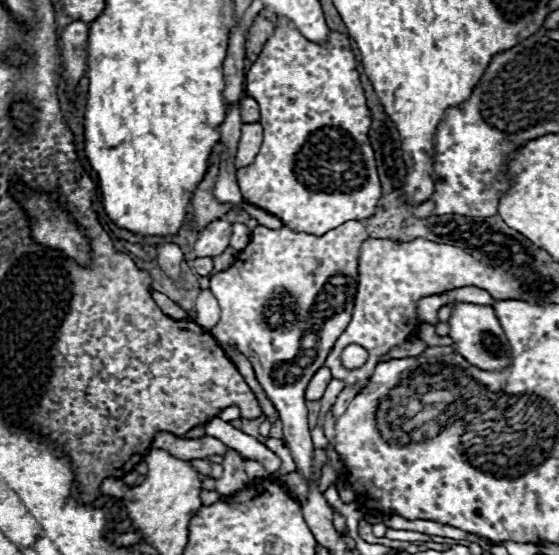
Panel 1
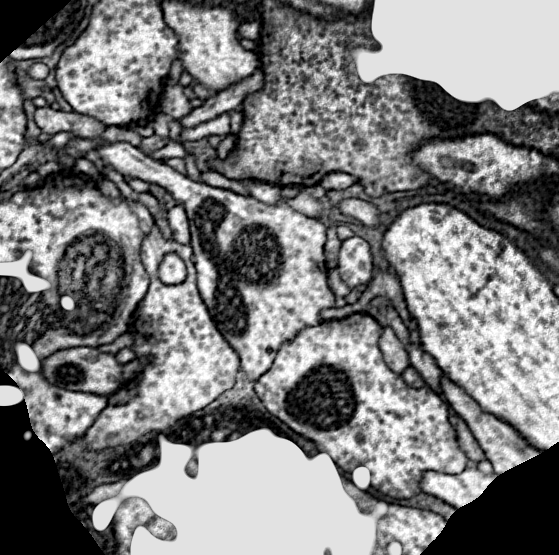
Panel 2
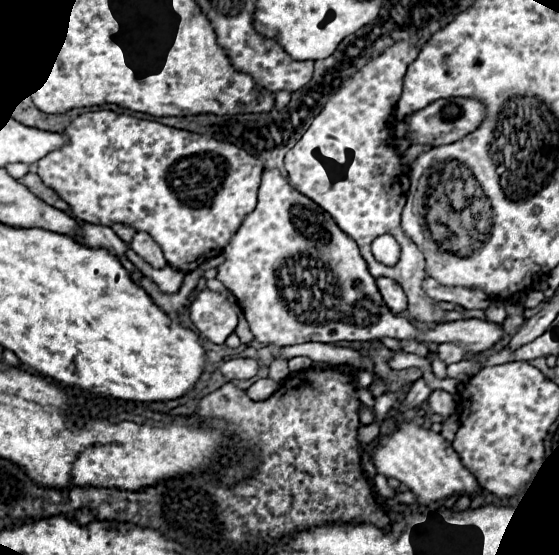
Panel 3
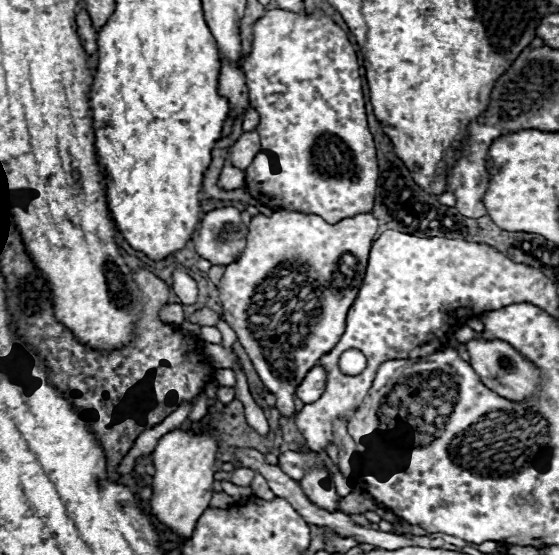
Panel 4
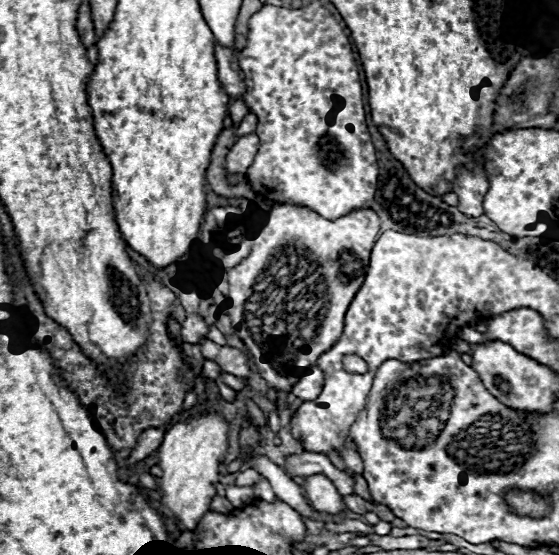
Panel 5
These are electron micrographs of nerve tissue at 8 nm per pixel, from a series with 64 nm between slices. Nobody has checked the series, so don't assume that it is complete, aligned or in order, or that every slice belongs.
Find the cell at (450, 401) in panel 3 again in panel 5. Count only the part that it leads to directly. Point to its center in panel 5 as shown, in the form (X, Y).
(249, 478)

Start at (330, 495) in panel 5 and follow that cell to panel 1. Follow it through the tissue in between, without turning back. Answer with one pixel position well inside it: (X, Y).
(295, 293)

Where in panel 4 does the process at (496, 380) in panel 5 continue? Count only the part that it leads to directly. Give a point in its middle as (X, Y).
(501, 367)

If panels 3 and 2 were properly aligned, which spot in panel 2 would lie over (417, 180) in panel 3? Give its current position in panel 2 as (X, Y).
(117, 320)

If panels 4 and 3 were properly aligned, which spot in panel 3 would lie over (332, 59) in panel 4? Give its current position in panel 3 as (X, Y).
(106, 134)

